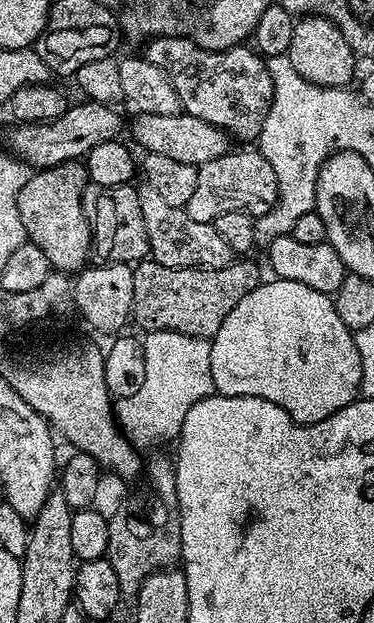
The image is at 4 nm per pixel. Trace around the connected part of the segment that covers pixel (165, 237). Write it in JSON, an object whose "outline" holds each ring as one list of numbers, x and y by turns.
{"outline":[[145,186,139,191,139,206,143,210,143,226,147,226,149,256,163,266,172,268,222,268,233,263,235,253,223,242,212,224,195,222,184,208,167,206,155,189]]}

